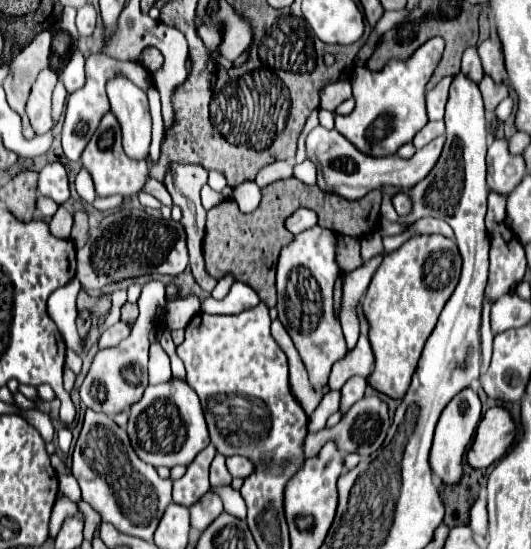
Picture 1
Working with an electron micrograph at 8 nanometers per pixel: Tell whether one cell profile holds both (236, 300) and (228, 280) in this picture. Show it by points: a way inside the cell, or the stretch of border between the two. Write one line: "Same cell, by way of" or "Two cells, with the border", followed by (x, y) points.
Two cells, with the border (210, 296), (218, 300), (224, 299), (229, 294), (230, 288), (236, 283), (236, 281)

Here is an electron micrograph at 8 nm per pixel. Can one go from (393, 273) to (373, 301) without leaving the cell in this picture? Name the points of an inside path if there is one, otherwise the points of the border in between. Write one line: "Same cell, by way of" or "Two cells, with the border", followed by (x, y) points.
Same cell, by way of (381, 288)

